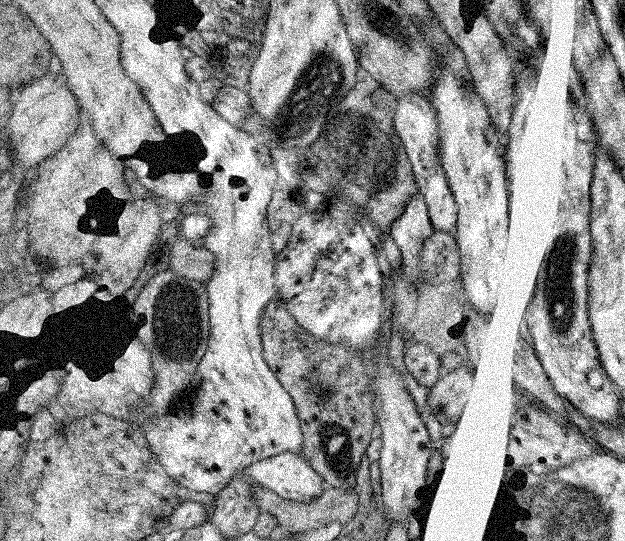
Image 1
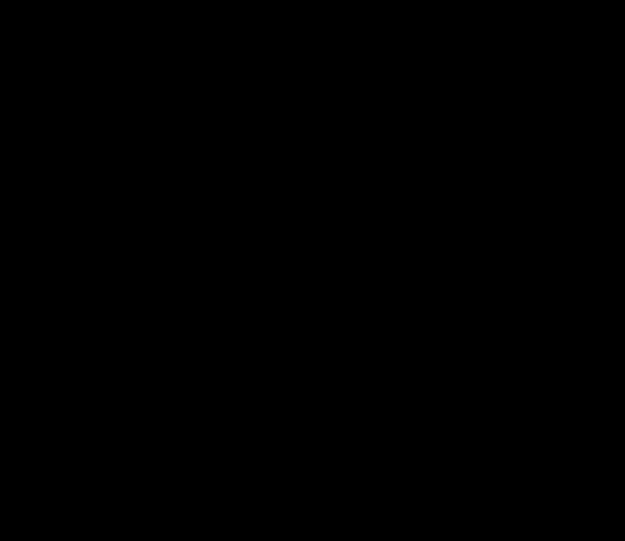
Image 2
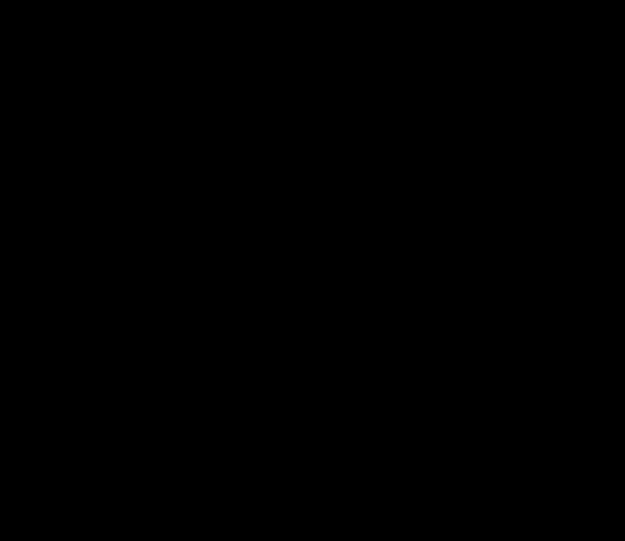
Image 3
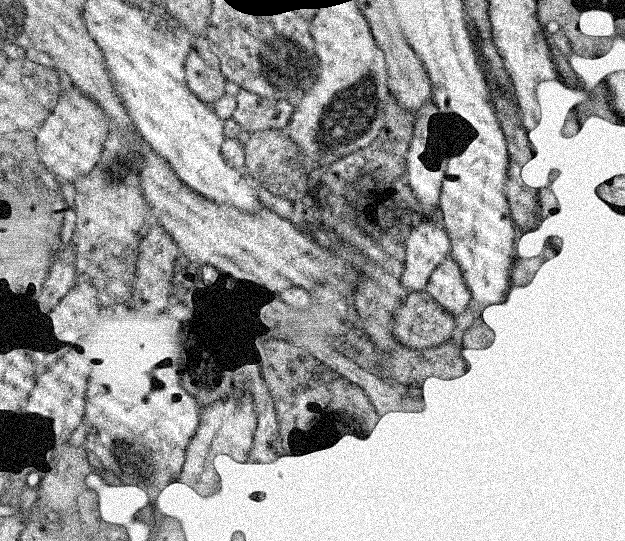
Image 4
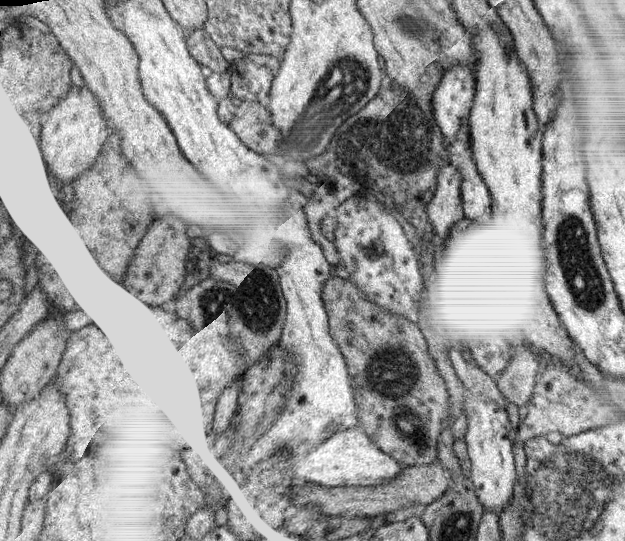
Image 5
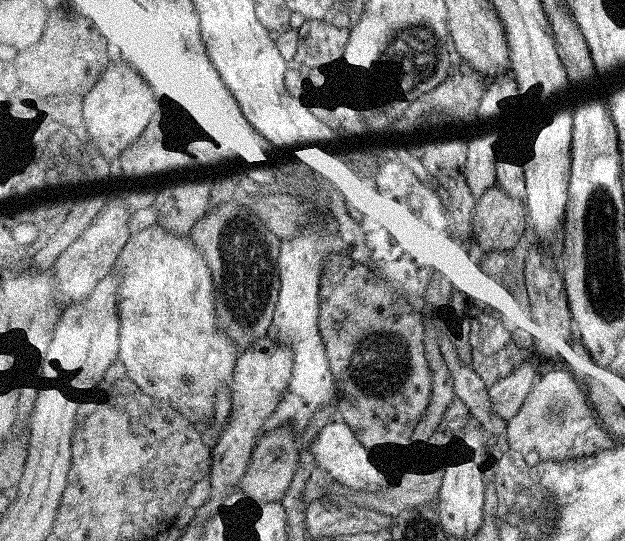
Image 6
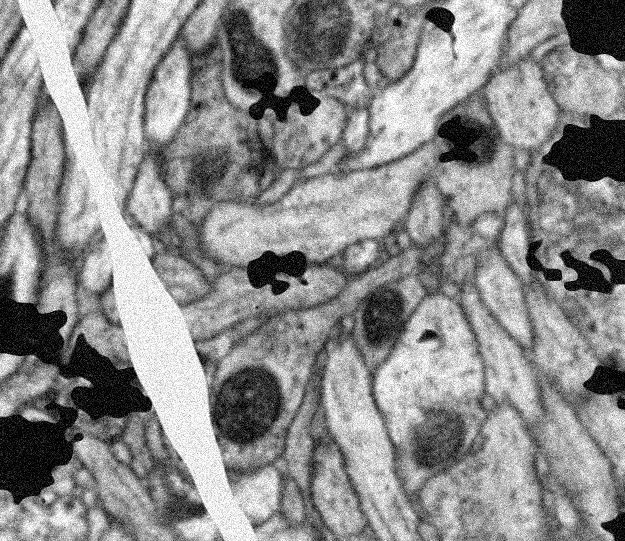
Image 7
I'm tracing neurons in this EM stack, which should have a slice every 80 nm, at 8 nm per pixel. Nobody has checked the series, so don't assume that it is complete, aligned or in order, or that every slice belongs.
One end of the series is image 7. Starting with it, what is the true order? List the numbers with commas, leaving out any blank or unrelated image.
7, 4, 6, 5, 1

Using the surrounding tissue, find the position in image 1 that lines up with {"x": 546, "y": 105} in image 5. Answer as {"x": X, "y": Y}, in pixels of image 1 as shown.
{"x": 509, "y": 121}

